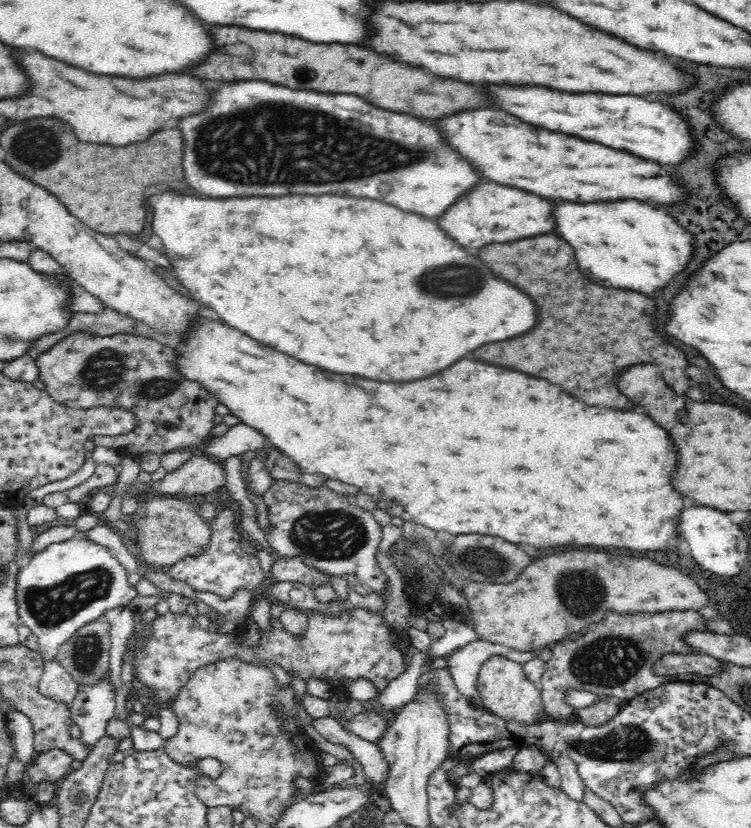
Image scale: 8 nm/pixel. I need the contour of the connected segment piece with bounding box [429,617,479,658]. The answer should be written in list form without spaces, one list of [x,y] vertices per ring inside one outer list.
[[[452,617],[446,619],[443,624],[446,627],[446,631],[440,637],[439,641],[431,644],[430,658],[440,658],[440,656],[448,657],[456,649],[466,646],[468,642],[479,640],[471,628],[463,622],[456,622]]]

